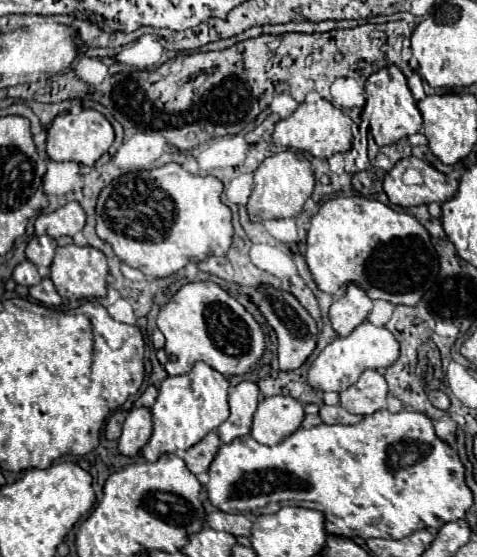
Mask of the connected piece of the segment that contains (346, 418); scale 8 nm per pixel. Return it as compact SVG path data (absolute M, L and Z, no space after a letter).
M321 405L319 417L327 425L337 425L337 423L341 423L341 425L355 425L355 423L359 423L363 419L363 415L351 415L351 413L347 413L347 409L343 409L341 405L335 405L335 407Z

